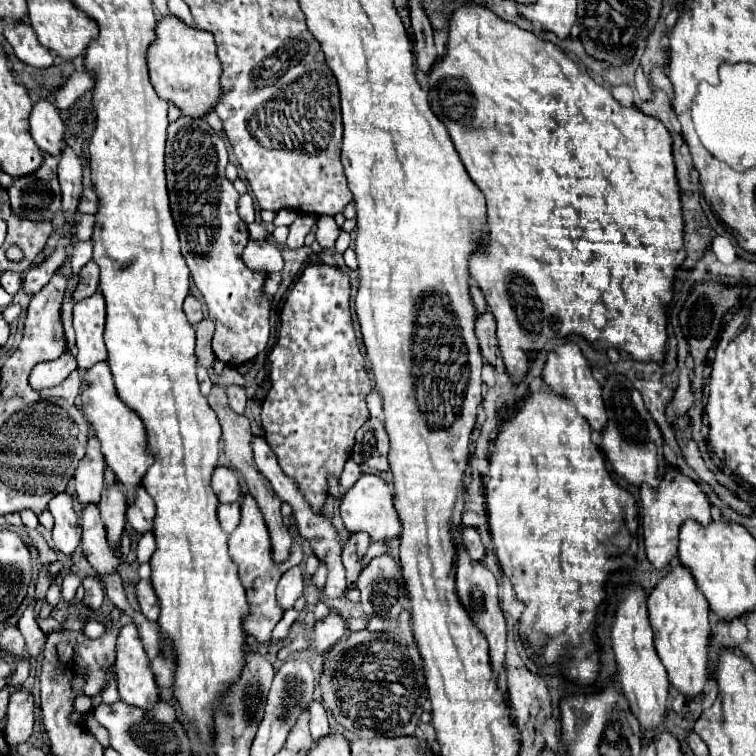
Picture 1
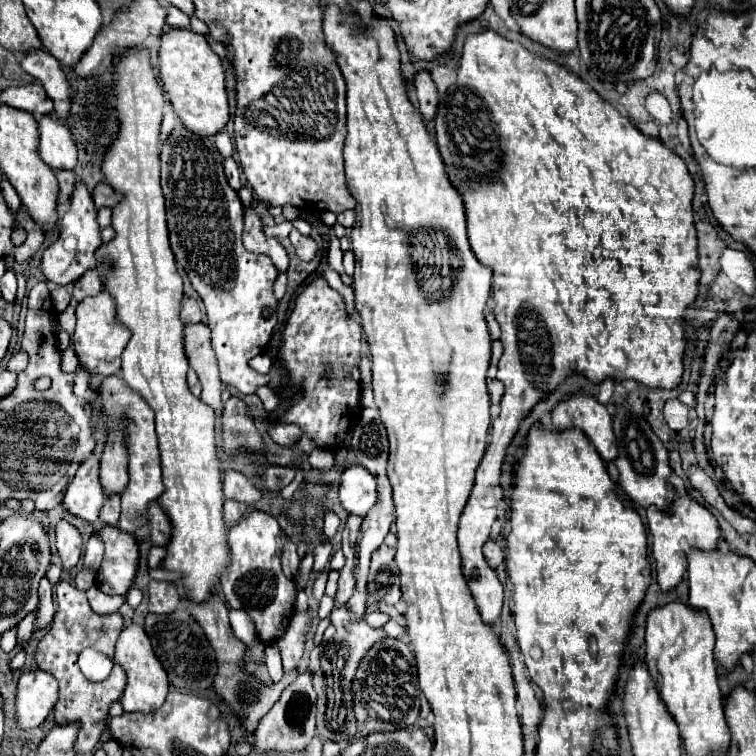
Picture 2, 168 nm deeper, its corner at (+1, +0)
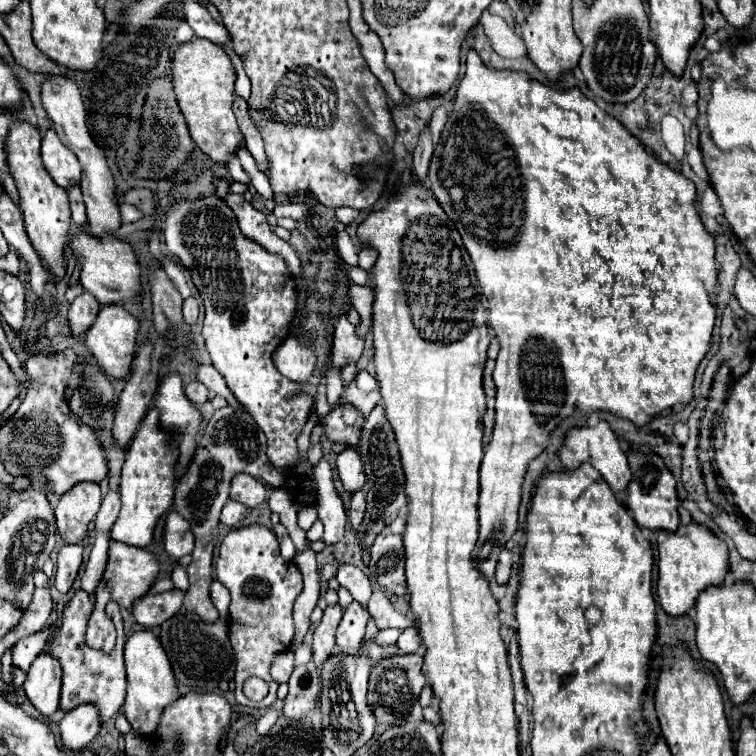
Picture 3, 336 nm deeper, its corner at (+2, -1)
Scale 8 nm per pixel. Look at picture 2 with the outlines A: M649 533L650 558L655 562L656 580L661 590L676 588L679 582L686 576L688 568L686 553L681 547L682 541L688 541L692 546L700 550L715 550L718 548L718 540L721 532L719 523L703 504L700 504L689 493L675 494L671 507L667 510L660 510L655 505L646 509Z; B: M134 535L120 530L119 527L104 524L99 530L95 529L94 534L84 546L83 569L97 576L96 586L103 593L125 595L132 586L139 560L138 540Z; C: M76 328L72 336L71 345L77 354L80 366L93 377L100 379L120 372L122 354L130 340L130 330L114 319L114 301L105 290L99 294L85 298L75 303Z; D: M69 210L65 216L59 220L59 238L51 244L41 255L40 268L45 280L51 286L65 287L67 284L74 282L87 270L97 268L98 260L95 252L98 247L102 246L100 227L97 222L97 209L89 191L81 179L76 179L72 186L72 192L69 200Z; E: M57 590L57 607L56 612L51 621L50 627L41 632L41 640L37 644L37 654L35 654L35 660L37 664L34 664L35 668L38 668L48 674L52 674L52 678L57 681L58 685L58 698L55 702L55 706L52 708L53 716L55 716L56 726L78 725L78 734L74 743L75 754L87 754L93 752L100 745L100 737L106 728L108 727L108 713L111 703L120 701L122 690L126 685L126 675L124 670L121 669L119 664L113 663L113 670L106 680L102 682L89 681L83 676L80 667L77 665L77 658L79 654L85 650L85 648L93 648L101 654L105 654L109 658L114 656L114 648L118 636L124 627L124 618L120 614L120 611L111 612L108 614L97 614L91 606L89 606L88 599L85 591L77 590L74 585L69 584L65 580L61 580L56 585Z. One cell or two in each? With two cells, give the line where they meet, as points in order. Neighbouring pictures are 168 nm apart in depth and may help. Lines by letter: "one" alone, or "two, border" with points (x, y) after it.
A: one
B: two, border (95, 533), (103, 547), (97, 575)
C: one
D: one
E: one

